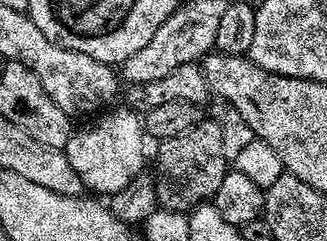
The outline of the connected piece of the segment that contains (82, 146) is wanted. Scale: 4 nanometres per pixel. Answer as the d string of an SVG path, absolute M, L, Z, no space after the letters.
M113 107L97 115L93 119L97 120L93 124L86 125L85 128L77 127L62 149L70 166L74 166L74 174L82 178L84 187L89 193L117 192L122 190L122 186L130 186L132 179L145 171L144 140L146 141L146 133L141 113L131 107L123 107Z

